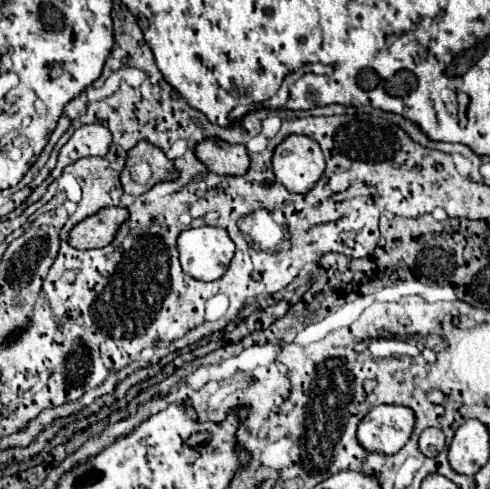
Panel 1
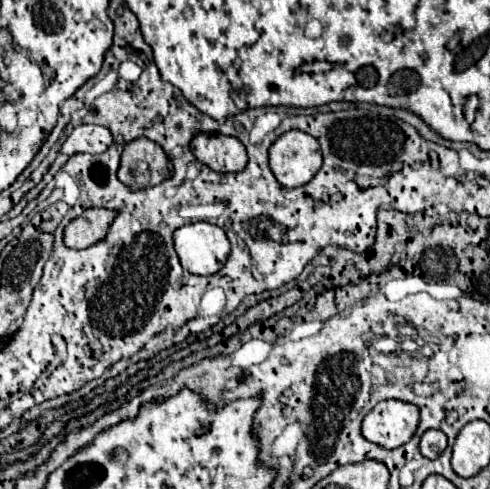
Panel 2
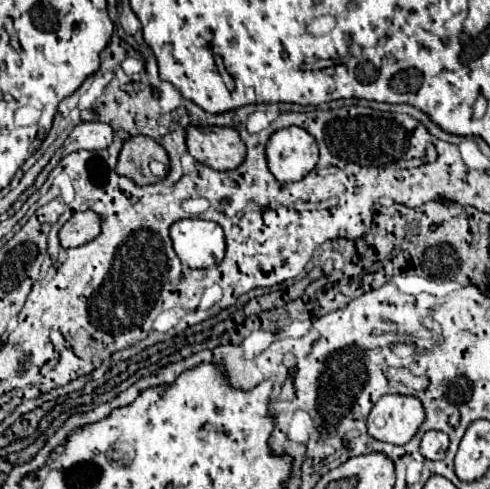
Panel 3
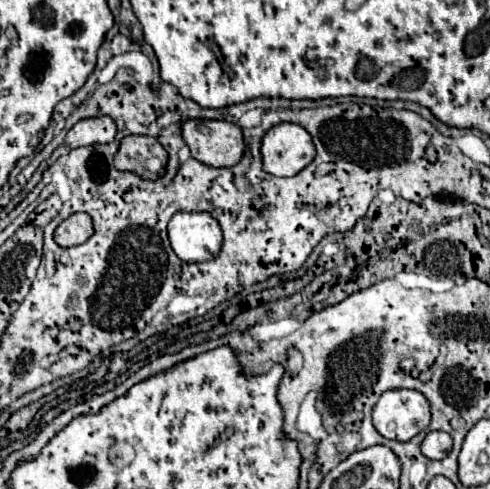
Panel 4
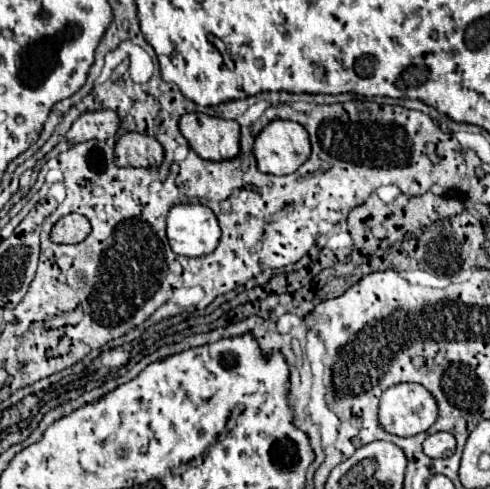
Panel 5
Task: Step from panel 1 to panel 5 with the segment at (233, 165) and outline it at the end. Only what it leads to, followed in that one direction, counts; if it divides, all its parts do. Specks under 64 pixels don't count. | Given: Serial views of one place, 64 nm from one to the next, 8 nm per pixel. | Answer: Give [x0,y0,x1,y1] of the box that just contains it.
[180,114,240,160]

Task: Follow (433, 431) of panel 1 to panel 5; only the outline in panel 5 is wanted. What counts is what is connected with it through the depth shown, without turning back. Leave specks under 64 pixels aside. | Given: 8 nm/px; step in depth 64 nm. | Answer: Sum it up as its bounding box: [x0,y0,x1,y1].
[422,432,456,458]

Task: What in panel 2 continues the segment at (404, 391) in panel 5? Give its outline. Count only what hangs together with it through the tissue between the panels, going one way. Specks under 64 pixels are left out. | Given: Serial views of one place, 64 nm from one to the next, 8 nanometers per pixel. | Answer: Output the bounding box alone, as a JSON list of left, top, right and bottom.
[362,400,420,450]

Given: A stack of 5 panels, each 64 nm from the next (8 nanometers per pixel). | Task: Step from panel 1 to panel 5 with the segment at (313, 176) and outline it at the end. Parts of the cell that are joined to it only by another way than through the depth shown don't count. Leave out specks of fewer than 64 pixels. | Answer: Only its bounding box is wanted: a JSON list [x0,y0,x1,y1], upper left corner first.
[254,120,310,176]

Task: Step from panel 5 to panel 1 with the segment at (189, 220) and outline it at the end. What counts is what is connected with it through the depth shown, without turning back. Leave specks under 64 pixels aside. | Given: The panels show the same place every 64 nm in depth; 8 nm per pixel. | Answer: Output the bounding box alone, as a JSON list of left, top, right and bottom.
[178,226,236,282]

